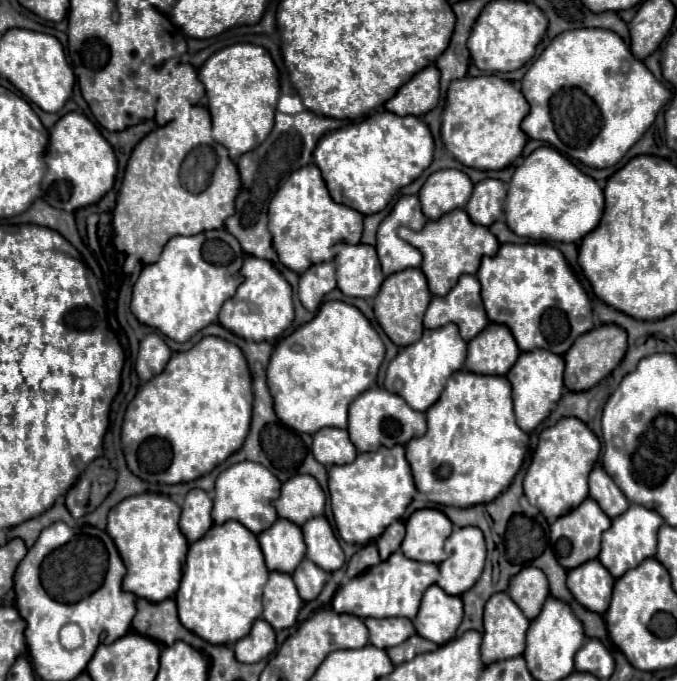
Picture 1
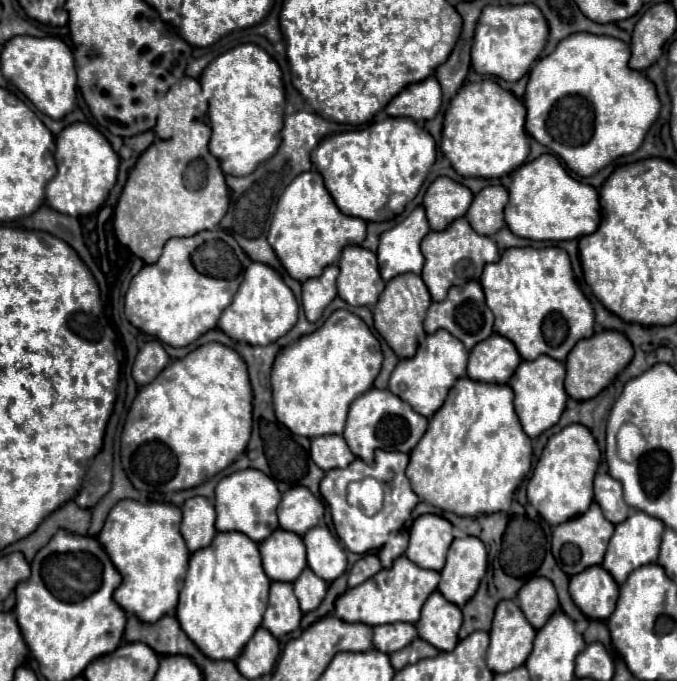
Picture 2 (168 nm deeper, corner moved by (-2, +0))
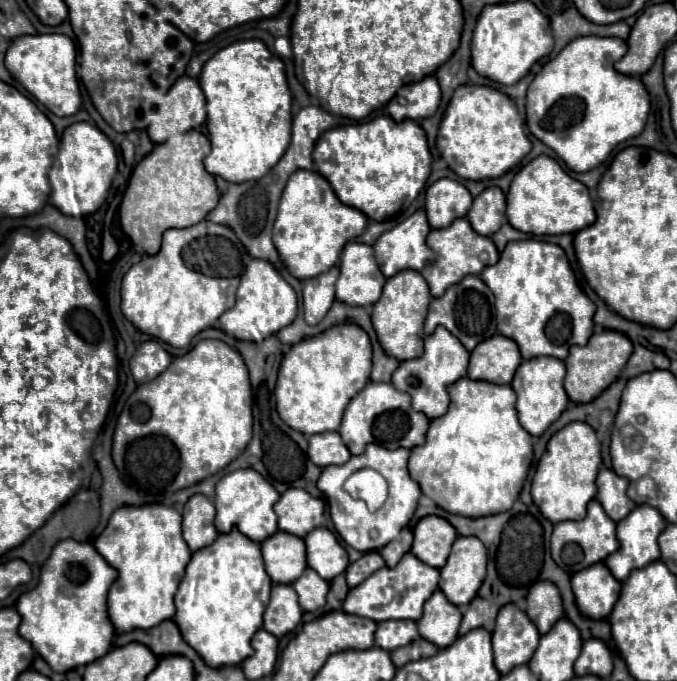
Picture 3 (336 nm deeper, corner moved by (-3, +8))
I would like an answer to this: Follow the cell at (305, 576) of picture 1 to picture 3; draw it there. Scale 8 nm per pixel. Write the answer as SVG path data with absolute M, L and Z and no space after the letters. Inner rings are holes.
M306 568L304 574L292 586L298 594L298 602L304 612L314 612L326 604L328 582L322 580L312 568Z

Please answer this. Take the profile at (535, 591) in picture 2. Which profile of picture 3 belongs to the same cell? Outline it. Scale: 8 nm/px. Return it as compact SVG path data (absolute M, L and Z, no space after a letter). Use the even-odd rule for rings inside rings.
M548 580L536 582L530 588L526 600L528 600L526 614L536 624L536 628L538 628L540 634L548 632L552 628L552 624L556 624L556 620L560 620L564 616L560 592Z

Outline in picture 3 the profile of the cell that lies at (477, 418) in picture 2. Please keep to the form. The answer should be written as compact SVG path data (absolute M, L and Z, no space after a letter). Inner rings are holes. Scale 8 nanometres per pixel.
M460 378L456 384L452 384L450 398L448 412L430 422L426 444L412 448L408 460L410 476L420 484L428 498L450 514L482 518L506 512L516 502L534 458L532 436L520 426L516 416L516 394L512 392L512 386Z

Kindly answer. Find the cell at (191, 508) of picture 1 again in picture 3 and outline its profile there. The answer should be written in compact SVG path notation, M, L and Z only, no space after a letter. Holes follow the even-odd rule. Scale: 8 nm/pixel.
M196 494L192 496L186 504L184 504L184 512L182 512L182 534L186 544L190 546L192 552L206 548L208 544L212 544L218 536L216 528L212 526L216 508L214 504L202 496Z

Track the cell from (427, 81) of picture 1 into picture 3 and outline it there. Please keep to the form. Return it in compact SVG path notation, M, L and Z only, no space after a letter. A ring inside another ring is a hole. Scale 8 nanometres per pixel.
M426 76L420 82L402 86L400 92L388 102L386 112L396 122L406 120L406 118L420 122L438 110L440 96L442 96L442 92L440 92L438 80L434 76ZM400 98L406 102L400 102Z

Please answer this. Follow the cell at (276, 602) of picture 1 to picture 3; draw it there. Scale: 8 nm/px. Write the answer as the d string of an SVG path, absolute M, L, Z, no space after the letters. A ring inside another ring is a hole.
M274 584L264 612L264 630L276 638L292 632L302 620L302 608L290 584Z

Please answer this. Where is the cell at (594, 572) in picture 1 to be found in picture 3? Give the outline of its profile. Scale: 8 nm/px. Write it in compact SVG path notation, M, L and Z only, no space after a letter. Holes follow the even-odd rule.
M598 562L572 576L572 590L576 606L582 616L592 620L606 620L620 596L620 582L610 570Z

